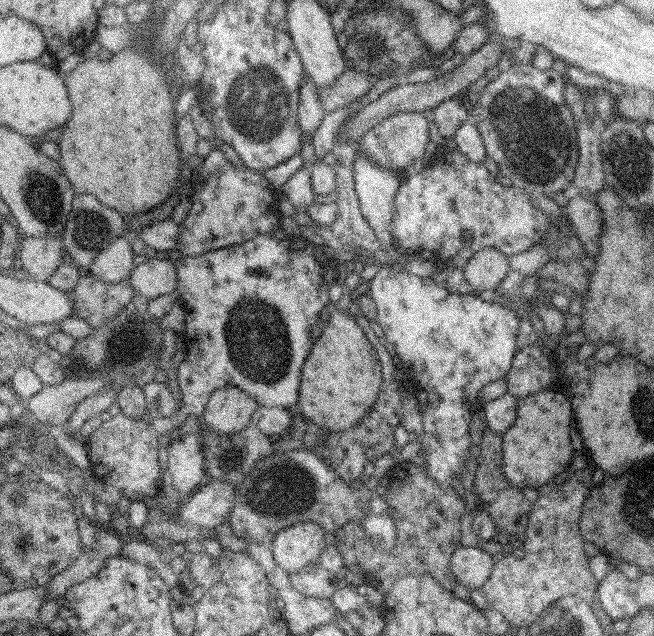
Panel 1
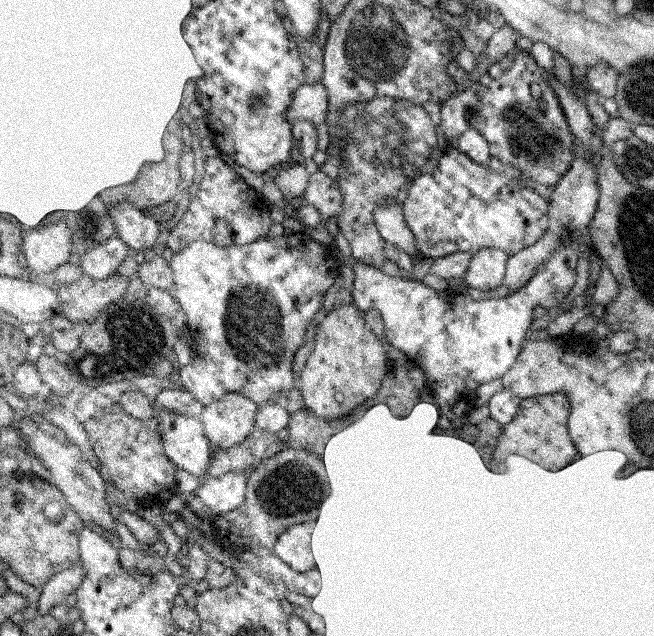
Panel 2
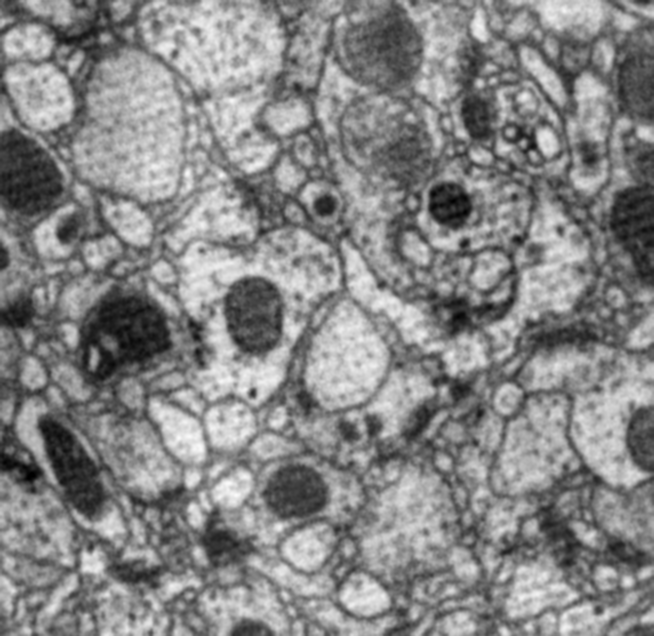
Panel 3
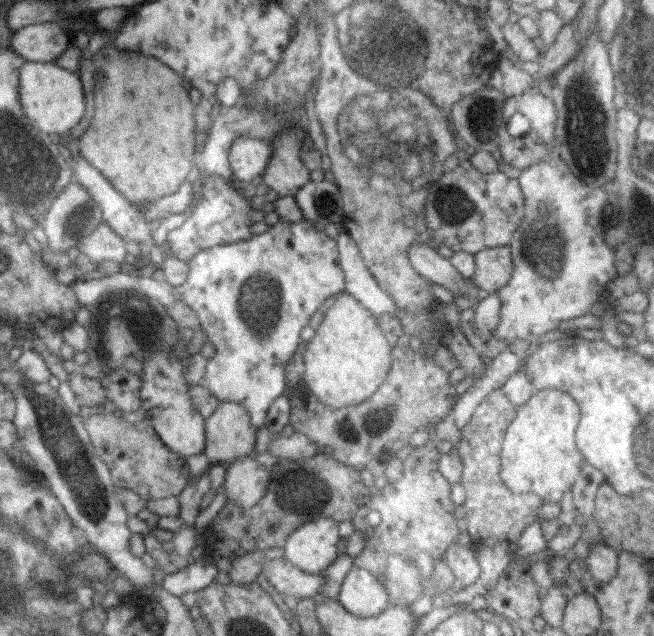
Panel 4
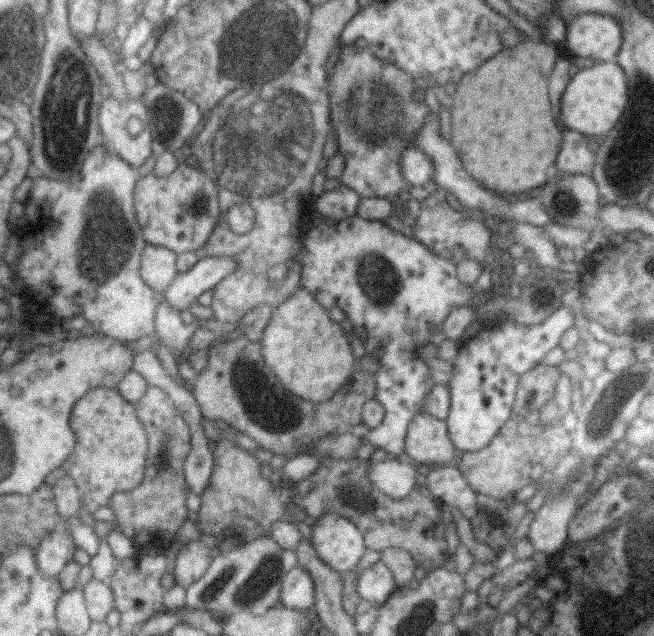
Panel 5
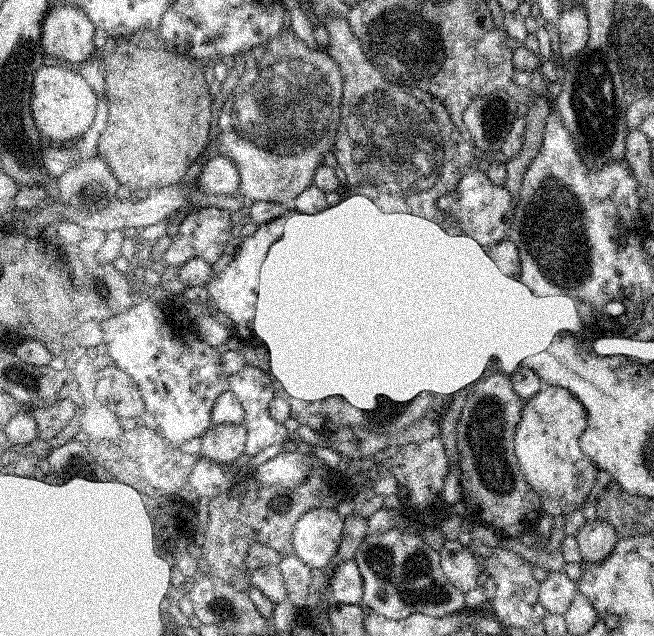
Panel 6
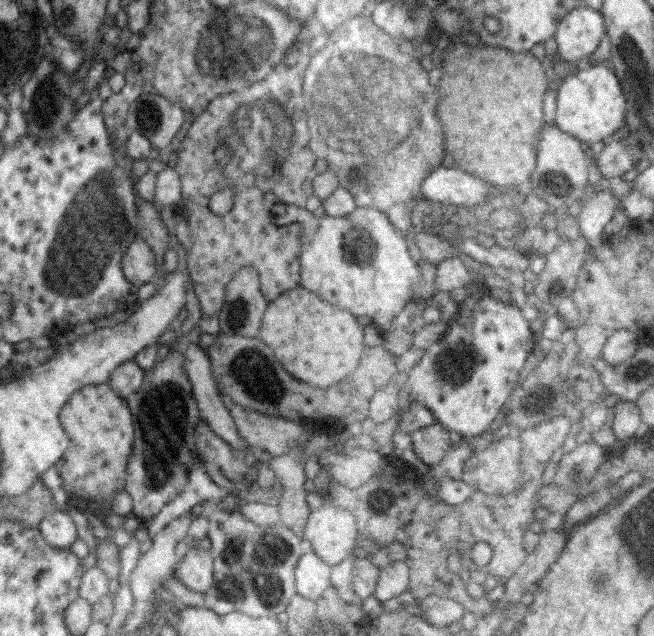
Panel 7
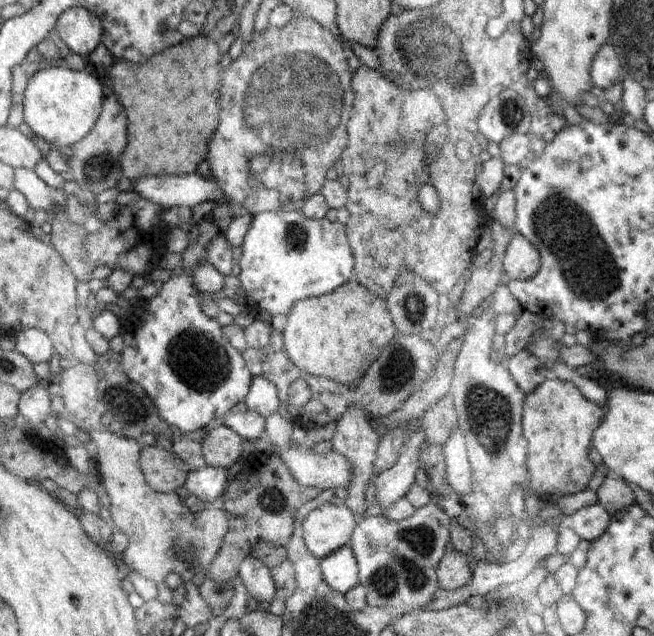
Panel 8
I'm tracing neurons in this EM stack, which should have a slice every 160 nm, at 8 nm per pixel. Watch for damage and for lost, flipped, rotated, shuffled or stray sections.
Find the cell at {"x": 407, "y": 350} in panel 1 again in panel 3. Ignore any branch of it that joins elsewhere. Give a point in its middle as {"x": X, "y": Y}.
{"x": 554, "y": 270}

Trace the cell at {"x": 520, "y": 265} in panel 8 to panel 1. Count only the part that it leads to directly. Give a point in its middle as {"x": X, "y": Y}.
{"x": 486, "y": 270}

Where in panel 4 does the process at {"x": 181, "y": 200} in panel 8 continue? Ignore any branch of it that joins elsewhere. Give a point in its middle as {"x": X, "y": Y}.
{"x": 249, "y": 157}

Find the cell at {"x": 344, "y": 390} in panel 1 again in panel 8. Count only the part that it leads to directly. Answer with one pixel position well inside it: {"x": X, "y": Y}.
{"x": 336, "y": 337}

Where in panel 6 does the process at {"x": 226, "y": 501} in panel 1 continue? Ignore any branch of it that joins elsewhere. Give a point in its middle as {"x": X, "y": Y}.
{"x": 288, "y": 470}

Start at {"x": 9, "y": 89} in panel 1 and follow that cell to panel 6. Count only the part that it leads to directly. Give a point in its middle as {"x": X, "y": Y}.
{"x": 63, "y": 105}

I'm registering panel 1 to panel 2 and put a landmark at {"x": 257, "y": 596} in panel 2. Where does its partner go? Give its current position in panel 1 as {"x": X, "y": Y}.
{"x": 257, "y": 596}

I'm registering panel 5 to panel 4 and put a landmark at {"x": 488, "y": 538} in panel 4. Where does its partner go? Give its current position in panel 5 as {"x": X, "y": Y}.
{"x": 165, "y": 538}

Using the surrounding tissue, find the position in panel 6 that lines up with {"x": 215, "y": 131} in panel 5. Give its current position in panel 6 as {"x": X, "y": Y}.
{"x": 438, "y": 131}

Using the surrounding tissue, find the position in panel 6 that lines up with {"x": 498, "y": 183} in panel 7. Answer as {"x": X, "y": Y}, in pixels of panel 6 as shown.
{"x": 155, "y": 183}

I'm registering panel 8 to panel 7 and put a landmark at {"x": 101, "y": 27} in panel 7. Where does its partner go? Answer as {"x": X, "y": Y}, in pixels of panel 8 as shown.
{"x": 552, "y": 27}

